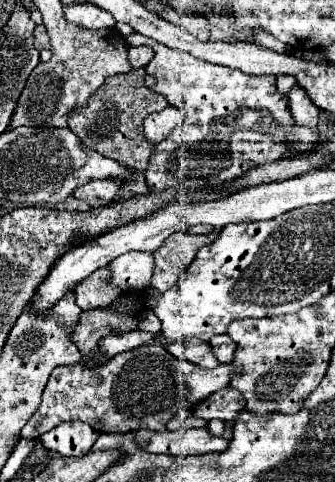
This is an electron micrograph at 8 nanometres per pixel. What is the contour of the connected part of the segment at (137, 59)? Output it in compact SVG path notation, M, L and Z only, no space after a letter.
M138 46L138 48L128 48L128 62L132 68L144 68L150 64L154 58L154 50L148 46Z

